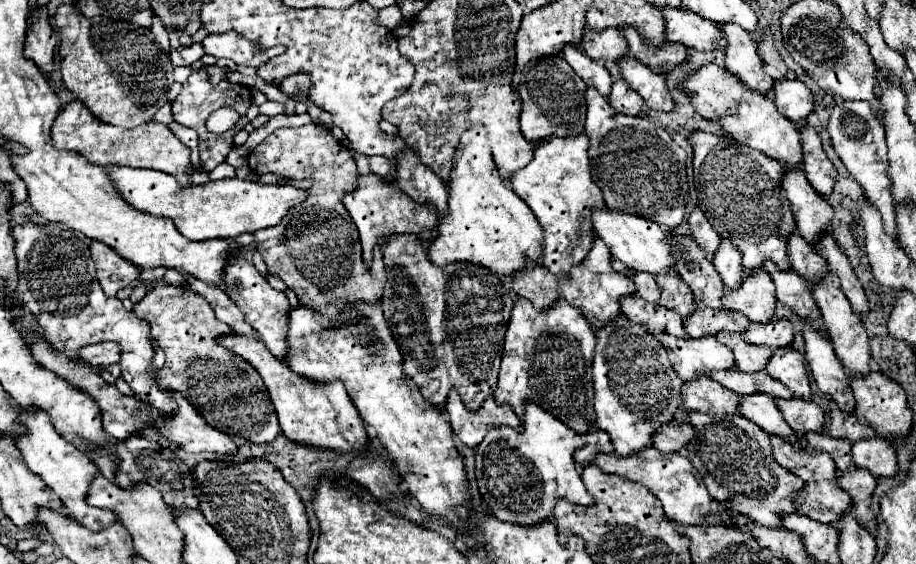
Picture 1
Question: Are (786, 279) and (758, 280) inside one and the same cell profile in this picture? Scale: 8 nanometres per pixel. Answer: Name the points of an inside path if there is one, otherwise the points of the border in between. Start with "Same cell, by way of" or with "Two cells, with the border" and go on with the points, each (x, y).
Two cells, with the border (762, 267), (764, 268), (764, 270), (768, 271), (768, 274), (770, 275), (772, 282), (775, 284), (775, 295), (777, 301)

